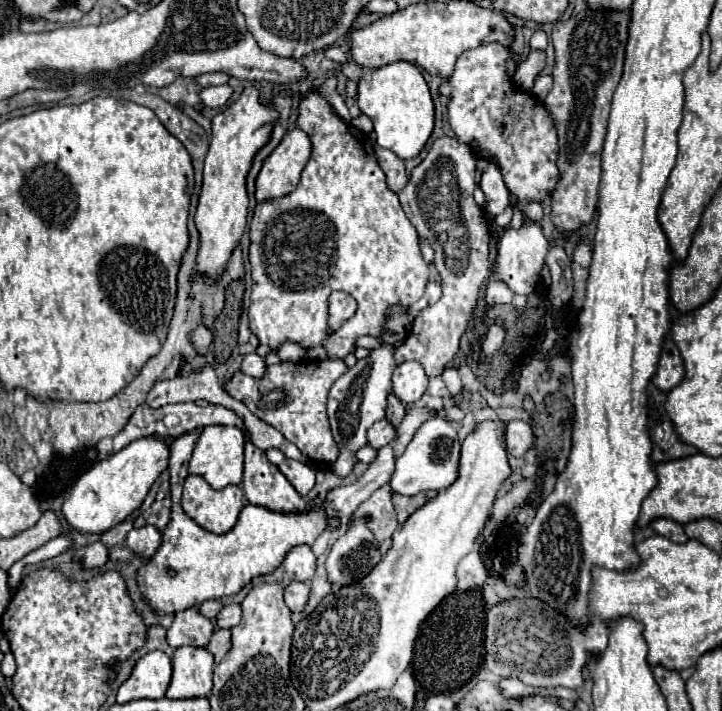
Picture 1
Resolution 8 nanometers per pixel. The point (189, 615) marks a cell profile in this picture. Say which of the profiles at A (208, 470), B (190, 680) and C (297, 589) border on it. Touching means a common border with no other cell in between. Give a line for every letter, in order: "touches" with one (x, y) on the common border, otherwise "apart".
A: apart
B: touches (190, 646)
C: apart

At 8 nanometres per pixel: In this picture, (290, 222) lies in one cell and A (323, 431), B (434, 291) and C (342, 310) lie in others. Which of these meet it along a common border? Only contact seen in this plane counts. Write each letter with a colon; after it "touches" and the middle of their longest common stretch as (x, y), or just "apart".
A: touches (335, 358)
B: touches (421, 296)
C: touches (347, 318)

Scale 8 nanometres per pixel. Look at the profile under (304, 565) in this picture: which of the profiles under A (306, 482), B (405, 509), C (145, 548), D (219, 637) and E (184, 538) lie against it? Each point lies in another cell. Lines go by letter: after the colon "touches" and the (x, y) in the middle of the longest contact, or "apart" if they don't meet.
A: apart
B: apart
C: apart
D: apart
E: touches (291, 548)

